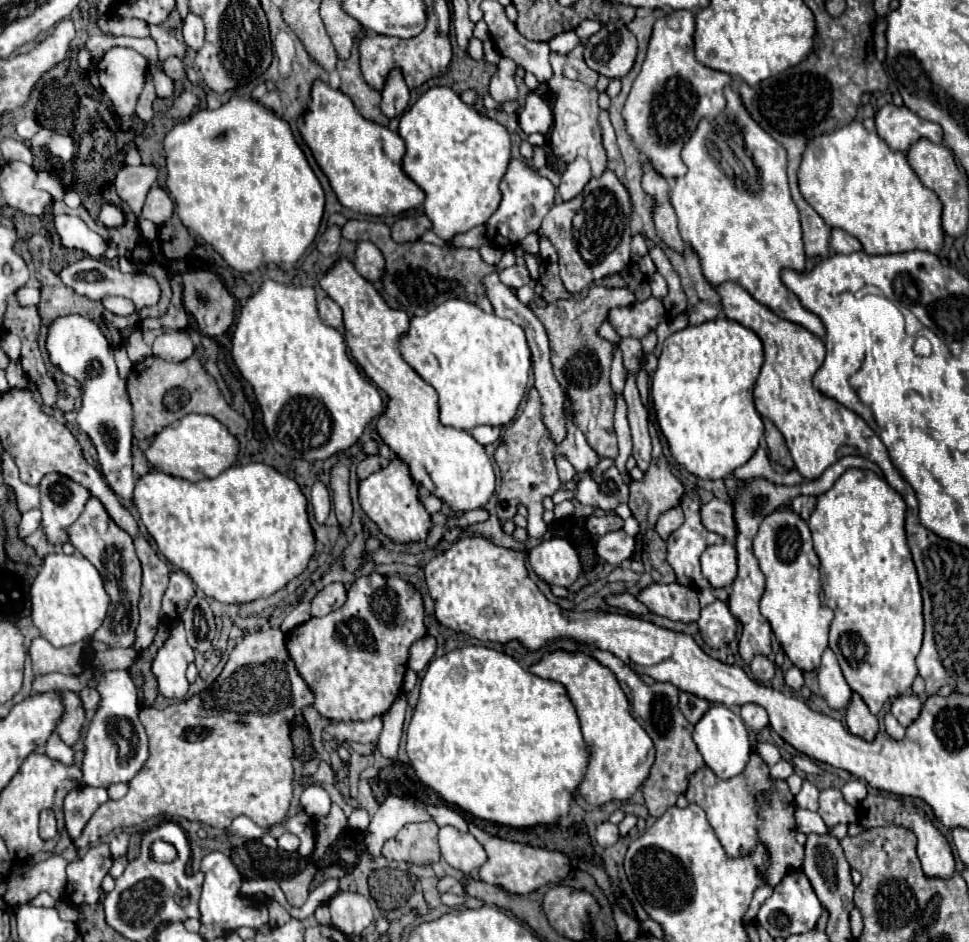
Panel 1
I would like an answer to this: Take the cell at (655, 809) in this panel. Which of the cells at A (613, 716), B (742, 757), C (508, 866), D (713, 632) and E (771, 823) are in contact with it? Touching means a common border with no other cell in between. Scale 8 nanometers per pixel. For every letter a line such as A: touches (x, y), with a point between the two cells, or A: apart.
A: touches (653, 746)
B: touches (697, 747)
C: apart
D: apart
E: touches (691, 776)

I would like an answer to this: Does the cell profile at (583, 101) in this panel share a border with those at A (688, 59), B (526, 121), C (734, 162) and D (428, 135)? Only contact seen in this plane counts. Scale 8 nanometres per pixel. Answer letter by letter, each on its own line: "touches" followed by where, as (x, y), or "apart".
A: apart
B: touches (552, 117)
C: apart
D: apart

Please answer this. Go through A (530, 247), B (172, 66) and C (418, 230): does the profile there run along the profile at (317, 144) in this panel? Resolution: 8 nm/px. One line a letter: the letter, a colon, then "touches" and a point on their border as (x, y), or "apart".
A: apart
B: apart
C: touches (409, 213)

